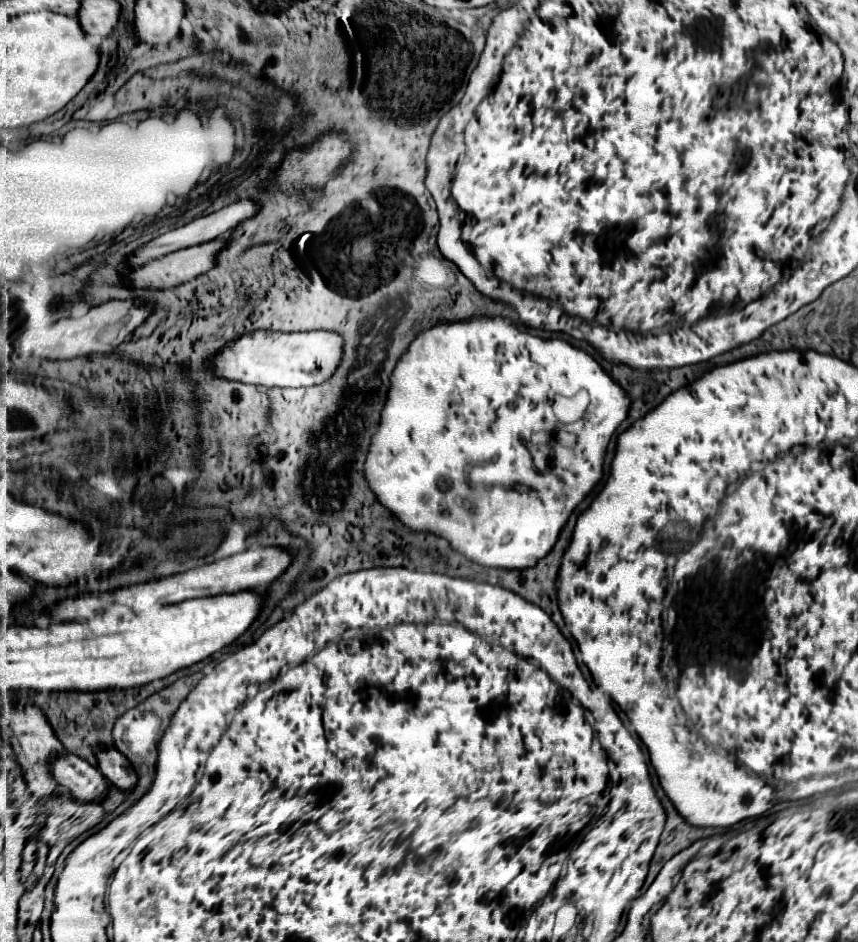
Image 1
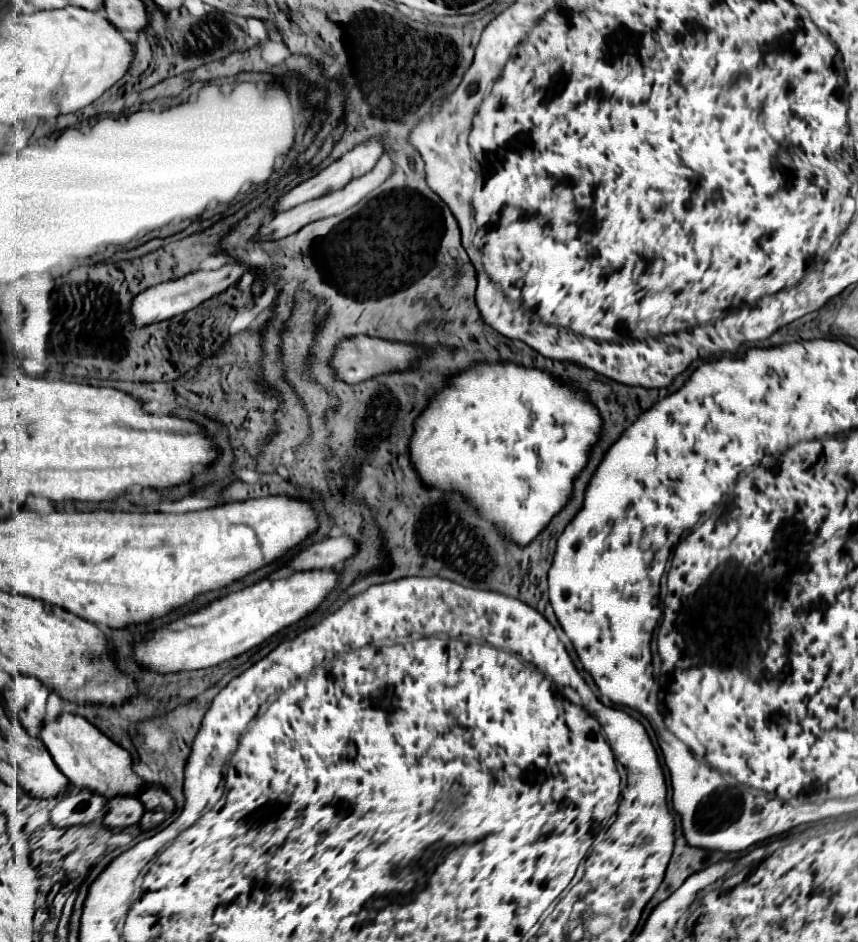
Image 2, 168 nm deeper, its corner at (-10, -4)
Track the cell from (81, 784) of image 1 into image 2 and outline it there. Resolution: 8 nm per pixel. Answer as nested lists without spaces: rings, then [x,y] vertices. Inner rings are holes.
[[[110,798],[108,800],[108,814],[104,816],[104,826],[114,828],[128,828],[142,820],[144,804],[138,798]]]

